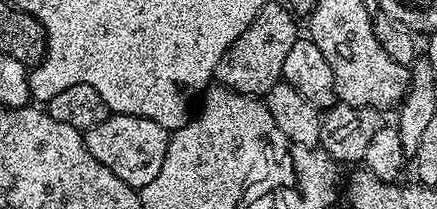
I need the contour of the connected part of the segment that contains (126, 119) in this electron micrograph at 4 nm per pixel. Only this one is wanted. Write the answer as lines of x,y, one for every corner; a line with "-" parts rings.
111,113
110,117
84,134
88,152
92,152
92,156
96,156
96,160
100,160
100,164
104,164
112,176
120,176
124,184
137,191
156,180
157,173
164,166
164,152
168,152
170,136
171,131
160,128
156,120
116,113

